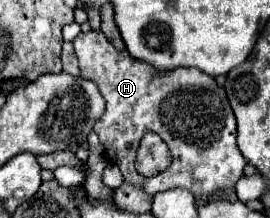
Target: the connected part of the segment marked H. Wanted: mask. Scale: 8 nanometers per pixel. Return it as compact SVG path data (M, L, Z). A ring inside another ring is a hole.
M103 31L79 33L73 47L81 77L97 83L105 97L105 111L95 121L93 131L105 145L107 159L121 169L125 181L145 187L151 195L185 187L195 197L209 197L217 189L235 187L237 179L243 177L247 161L237 149L237 125L225 89L211 75L185 67L161 73L151 63L135 59L127 49L115 49ZM147 131L159 133L167 141L173 157L169 169L151 179L139 177L133 167L139 141Z

